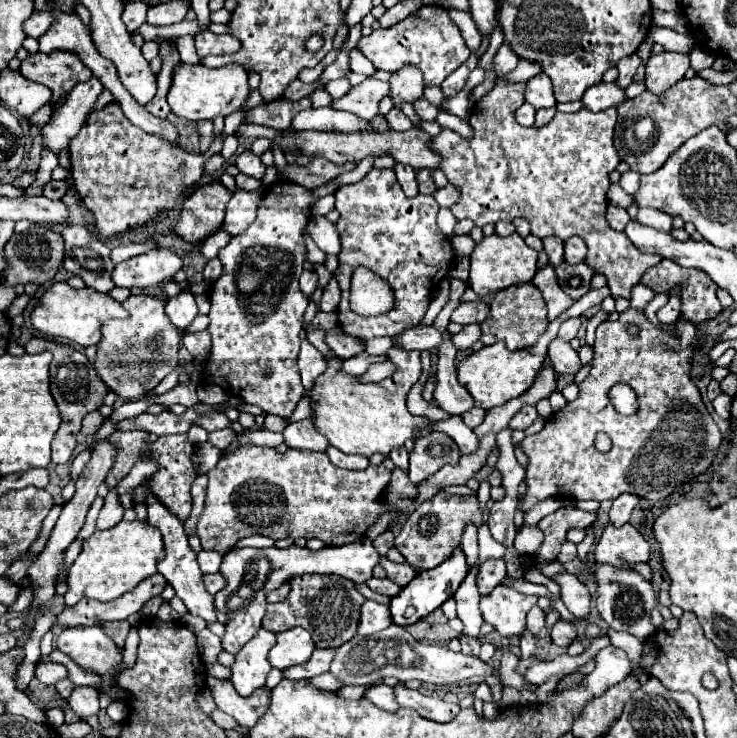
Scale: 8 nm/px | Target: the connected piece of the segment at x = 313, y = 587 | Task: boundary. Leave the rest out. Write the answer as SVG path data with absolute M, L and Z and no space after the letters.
M300 574L290 580L290 594L284 602L268 604L262 626L270 632L286 632L294 626L302 626L312 634L316 648L338 648L348 642L358 628L360 606L366 598L354 588L354 582L348 582L340 576L320 576L320 574Z

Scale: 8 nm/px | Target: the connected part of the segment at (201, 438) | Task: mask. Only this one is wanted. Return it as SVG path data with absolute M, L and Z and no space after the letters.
M198 425L191 426L190 430L187 432L188 441L192 445L197 445L204 443L208 439L208 433L204 428L199 427Z

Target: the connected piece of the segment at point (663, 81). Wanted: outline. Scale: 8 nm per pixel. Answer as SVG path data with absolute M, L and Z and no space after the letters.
M676 52L654 54L646 62L646 88L656 94L662 94L678 80L682 80L688 68L690 68L690 58L684 54Z

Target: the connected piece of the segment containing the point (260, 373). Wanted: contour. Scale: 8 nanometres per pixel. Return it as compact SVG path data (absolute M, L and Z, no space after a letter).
M272 184L252 226L220 250L224 272L210 290L212 350L202 370L204 382L222 386L242 402L256 404L266 414L280 418L288 418L304 396L296 360L308 296L302 294L298 278L306 262L304 230L316 200L298 184Z

